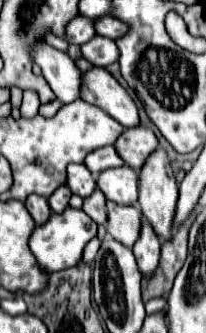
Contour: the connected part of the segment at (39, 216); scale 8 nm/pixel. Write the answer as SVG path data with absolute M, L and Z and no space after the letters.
M29 195L25 205L27 205L27 209L29 209L29 213L37 225L45 223L45 219L49 219L49 215L51 215L51 207L49 207L47 199L41 195Z

